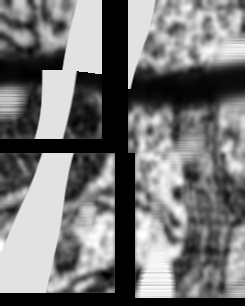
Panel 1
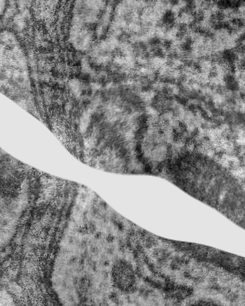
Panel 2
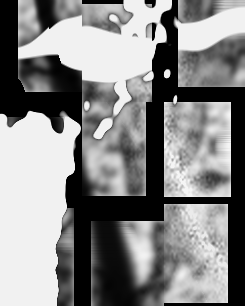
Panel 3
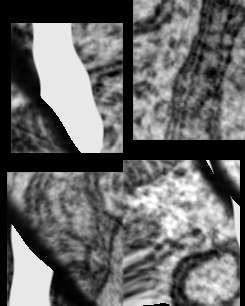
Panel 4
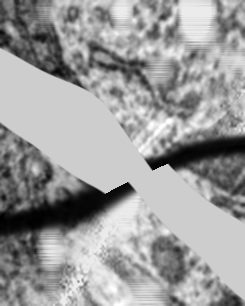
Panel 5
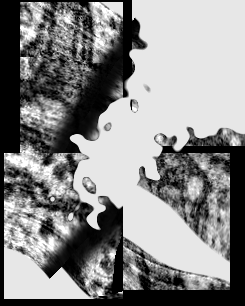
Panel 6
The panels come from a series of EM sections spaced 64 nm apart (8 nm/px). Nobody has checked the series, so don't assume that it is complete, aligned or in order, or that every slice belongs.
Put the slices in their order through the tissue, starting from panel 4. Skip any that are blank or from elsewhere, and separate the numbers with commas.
4, 5, 1, 6, 3, 2

